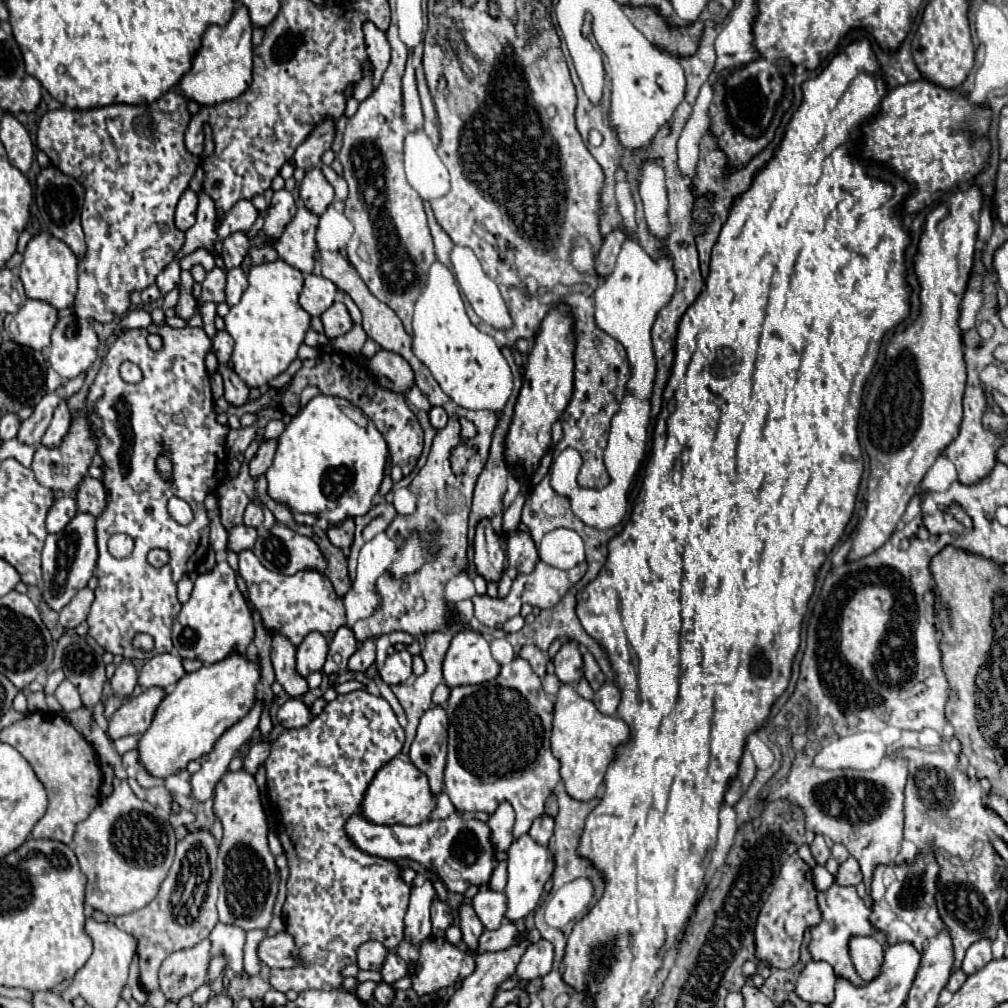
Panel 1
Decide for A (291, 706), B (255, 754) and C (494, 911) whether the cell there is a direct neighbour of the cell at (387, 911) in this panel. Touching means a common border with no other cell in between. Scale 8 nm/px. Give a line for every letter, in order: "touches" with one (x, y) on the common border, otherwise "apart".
A: touches (300, 727)
B: touches (267, 757)
C: apart

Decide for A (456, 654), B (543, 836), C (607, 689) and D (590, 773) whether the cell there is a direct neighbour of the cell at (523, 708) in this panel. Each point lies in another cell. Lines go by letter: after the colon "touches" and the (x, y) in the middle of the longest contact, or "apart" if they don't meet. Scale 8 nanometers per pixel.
A: touches (479, 683)
B: touches (533, 821)
C: apart
D: touches (550, 743)

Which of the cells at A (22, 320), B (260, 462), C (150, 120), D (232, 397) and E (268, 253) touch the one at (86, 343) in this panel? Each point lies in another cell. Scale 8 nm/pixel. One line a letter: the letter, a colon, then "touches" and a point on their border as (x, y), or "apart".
A: touches (51, 335)
B: apart
C: touches (81, 318)
D: apart
E: apart

